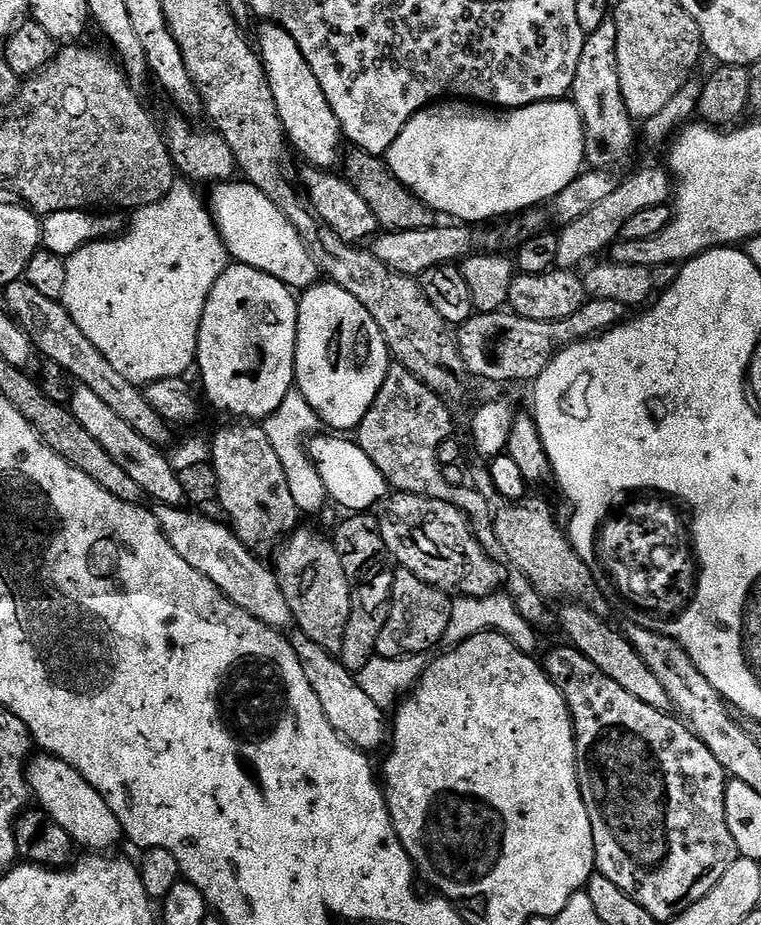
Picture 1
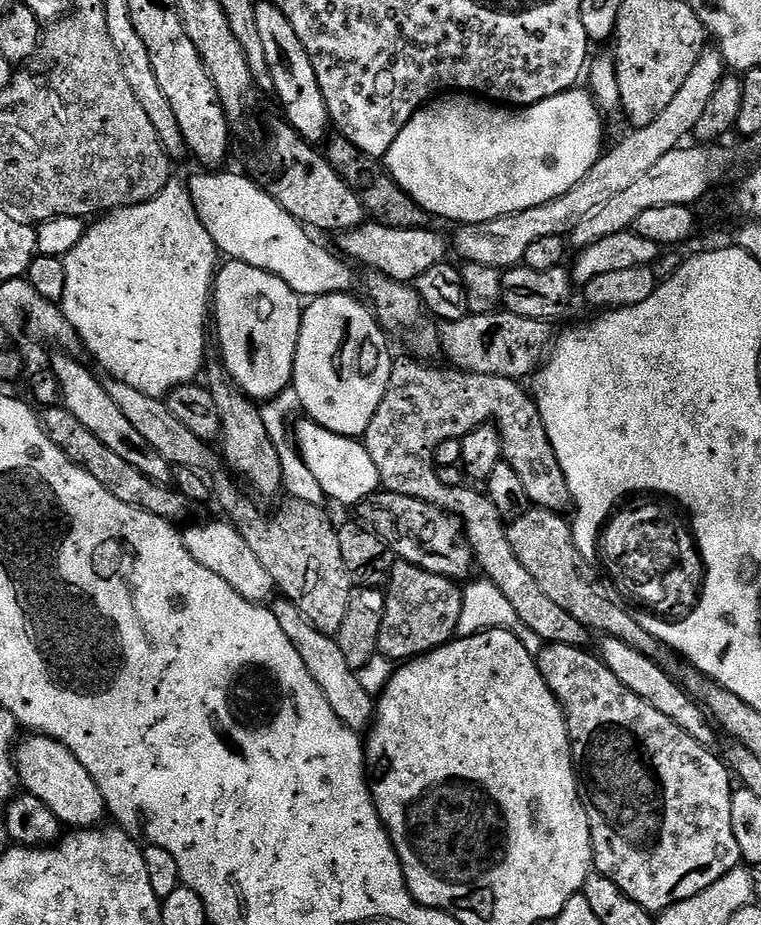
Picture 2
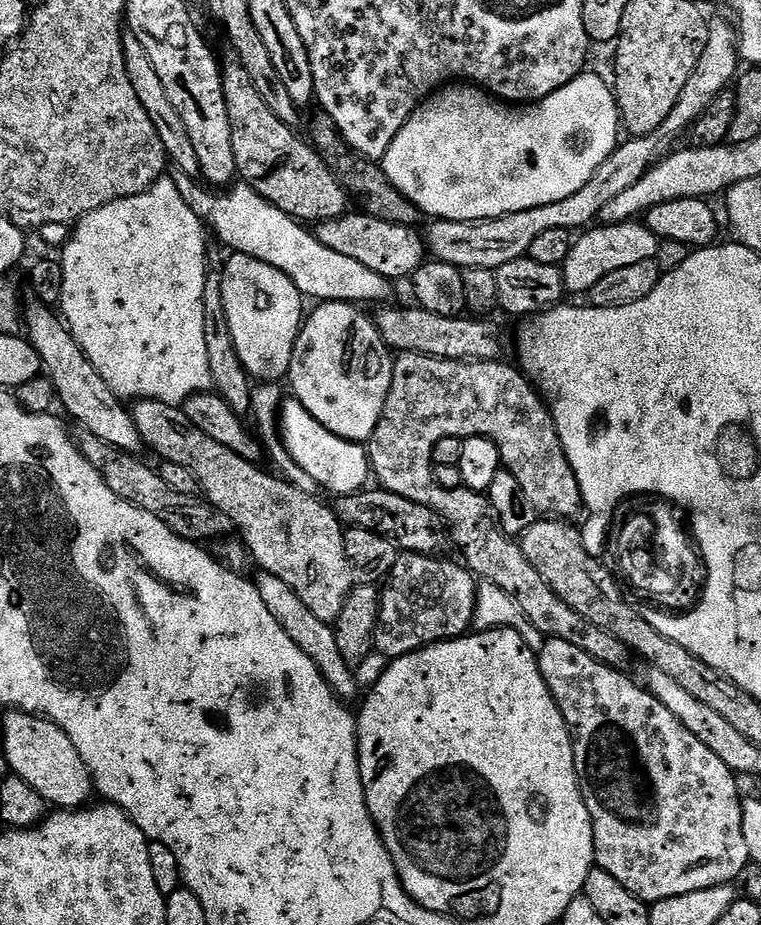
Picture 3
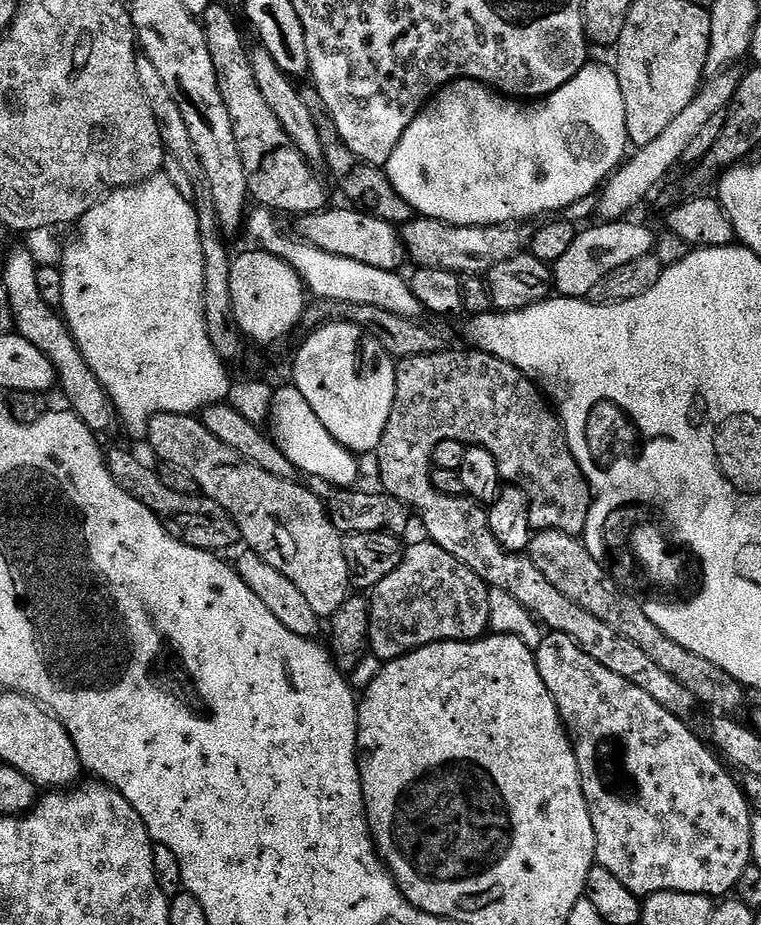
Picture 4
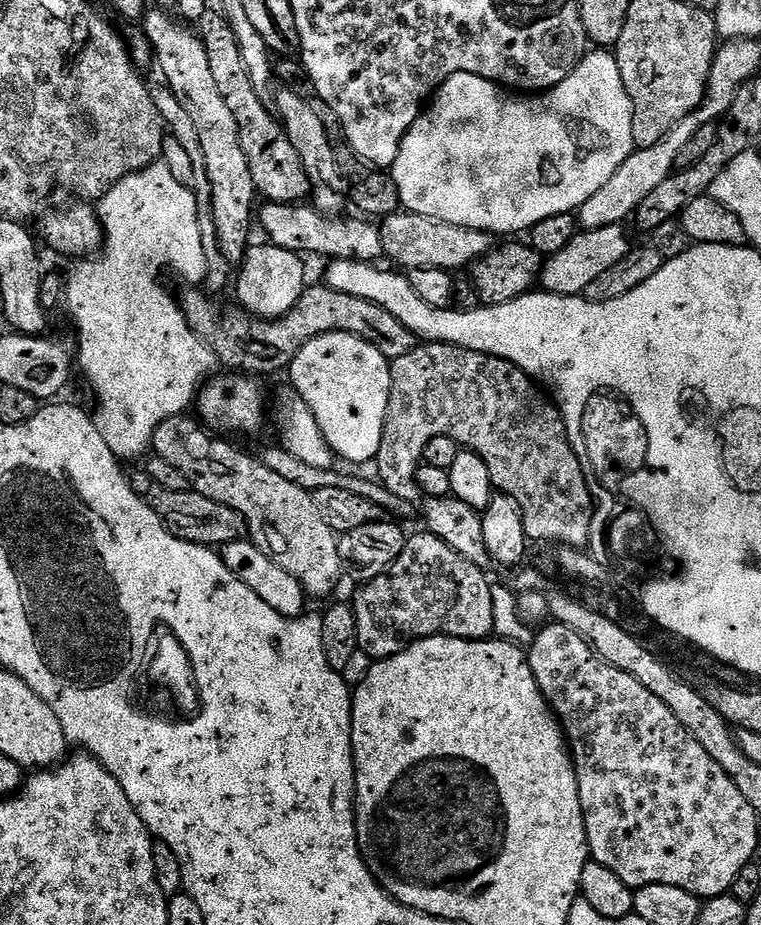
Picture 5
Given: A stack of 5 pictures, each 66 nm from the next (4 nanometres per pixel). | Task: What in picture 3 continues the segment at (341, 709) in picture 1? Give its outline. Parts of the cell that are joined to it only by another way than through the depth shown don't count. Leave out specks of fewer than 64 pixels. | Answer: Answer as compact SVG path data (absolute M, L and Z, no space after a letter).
M263 570L257 571L257 573L257 576L254 576L254 583L258 594L262 594L262 602L266 602L266 610L270 610L270 614L274 614L274 618L278 618L282 630L286 630L286 634L290 634L290 638L294 638L294 642L298 642L298 650L302 650L302 654L306 654L312 659L314 666L318 666L318 670L326 678L332 691L341 700L352 702L356 692L358 693L356 674L338 651L335 627L322 622L322 618L317 618L302 603L302 598L298 598L298 594L294 594L294 590L290 590L290 586L286 586L286 582L282 582L282 578L274 578L274 574Z

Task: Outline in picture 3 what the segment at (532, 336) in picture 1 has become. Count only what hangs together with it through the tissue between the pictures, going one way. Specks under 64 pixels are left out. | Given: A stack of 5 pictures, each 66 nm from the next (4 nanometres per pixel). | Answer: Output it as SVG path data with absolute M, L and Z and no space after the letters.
M380 306L375 309L374 323L376 329L380 331L380 337L384 339L384 345L388 347L393 353L399 354L401 352L417 352L423 356L433 356L434 358L442 358L443 360L500 360L504 352L504 336L500 333L500 328L496 324L491 324L493 321L488 318L461 318L455 316L454 318L442 318L442 314L430 314L430 310L419 306L411 306L412 308L388 308L392 306Z

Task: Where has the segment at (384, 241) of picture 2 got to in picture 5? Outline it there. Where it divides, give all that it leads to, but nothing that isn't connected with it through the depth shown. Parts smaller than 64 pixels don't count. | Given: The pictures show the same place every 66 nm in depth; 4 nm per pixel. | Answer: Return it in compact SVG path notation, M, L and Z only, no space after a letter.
M269 201L263 206L258 212L259 227L261 224L265 234L268 235L265 236L267 243L278 246L282 250L290 250L297 254L303 254L305 257L328 256L329 261L376 262L379 261L378 258L381 259L385 255L380 229L371 219L348 220L349 218L323 216L316 207L309 206L304 202L278 204Z

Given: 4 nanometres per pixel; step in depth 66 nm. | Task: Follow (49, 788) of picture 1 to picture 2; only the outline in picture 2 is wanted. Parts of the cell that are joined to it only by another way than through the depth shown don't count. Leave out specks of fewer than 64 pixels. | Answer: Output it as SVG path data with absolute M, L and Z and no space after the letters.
M28 734L25 737L14 748L16 775L23 791L34 794L34 798L42 798L42 802L54 810L61 825L69 829L97 827L103 821L100 819L105 819L106 809L102 790L94 786L90 770L86 770L86 766L74 758L72 751L62 746L62 742L39 734Z

